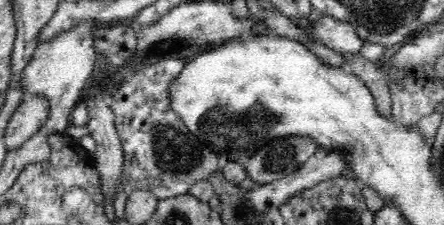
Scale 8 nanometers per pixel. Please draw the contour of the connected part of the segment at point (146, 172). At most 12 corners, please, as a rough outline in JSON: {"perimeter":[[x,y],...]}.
{"perimeter":[[186,60],[136,72],[112,96],[120,188],[190,194],[218,172],[172,106]]}

